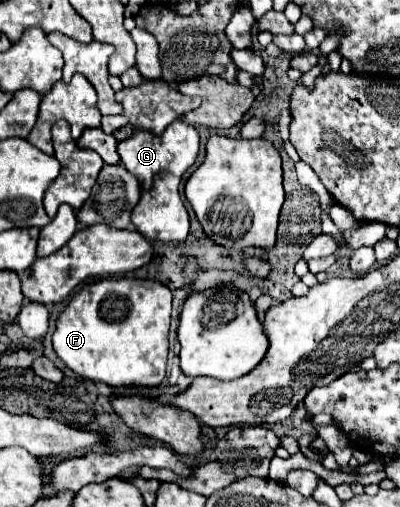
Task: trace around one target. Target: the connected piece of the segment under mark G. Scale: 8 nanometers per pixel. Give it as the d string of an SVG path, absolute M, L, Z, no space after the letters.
M171 122L161 136L151 136L149 132L137 130L131 138L119 142L119 158L121 164L139 180L141 198L133 208L131 222L137 232L141 232L147 240L161 242L183 242L189 232L189 214L179 196L181 176L191 168L199 154L199 132L183 122Z

